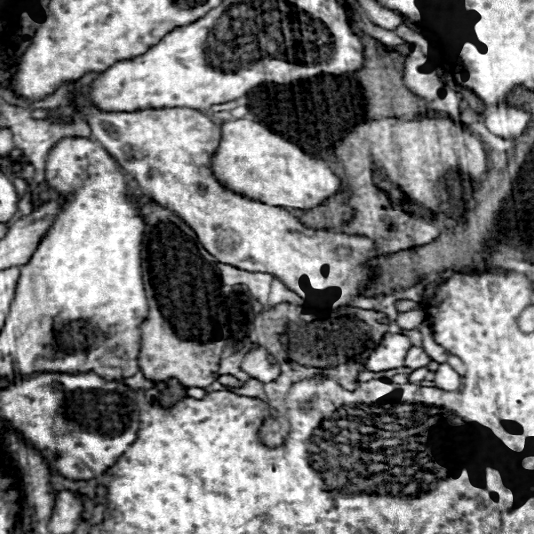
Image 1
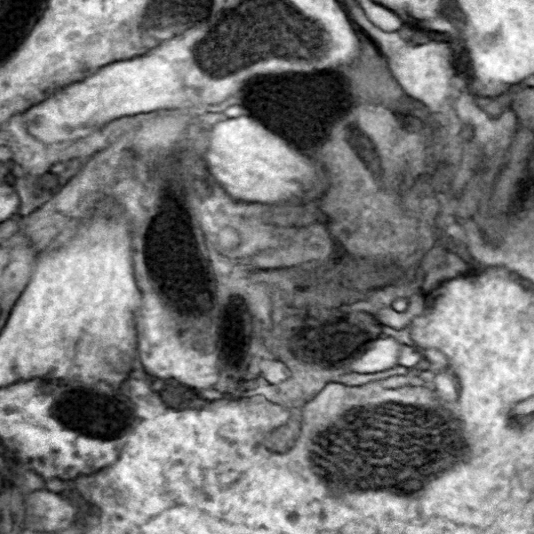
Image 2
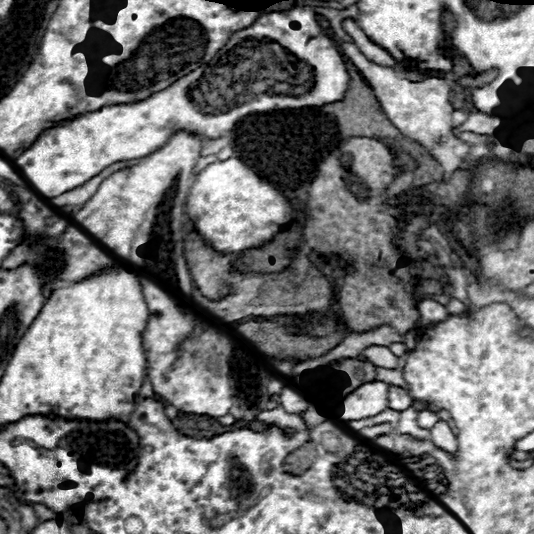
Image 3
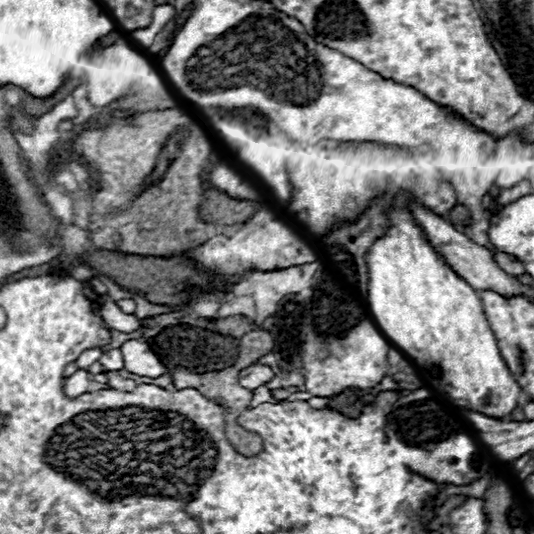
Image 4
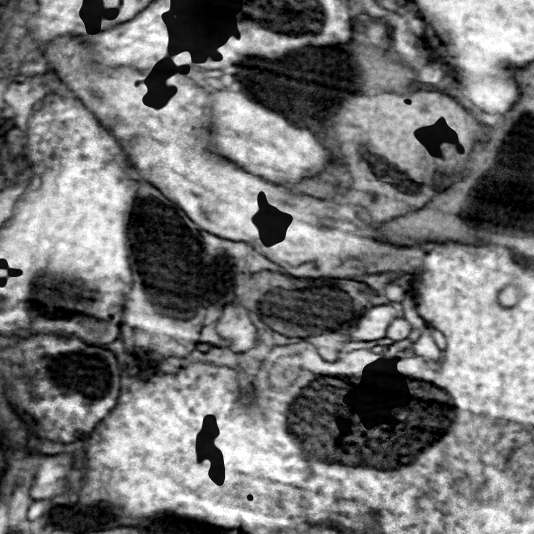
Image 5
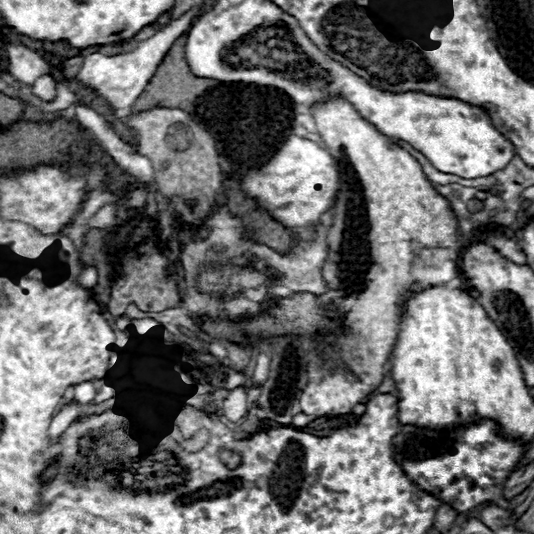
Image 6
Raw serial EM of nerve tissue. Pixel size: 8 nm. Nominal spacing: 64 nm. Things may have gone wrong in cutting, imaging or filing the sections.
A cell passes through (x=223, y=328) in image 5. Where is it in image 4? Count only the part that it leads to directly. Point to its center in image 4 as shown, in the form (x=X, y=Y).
(x=258, y=374)

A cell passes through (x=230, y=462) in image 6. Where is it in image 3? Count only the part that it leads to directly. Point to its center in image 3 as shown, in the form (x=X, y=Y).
(x=301, y=460)

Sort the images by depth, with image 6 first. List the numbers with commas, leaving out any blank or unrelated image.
6, 3, 2, 4, 1, 5

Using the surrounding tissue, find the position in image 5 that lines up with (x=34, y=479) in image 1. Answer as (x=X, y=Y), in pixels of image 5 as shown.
(x=12, y=443)

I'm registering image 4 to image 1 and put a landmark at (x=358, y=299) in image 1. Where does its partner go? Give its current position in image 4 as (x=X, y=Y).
(x=168, y=303)

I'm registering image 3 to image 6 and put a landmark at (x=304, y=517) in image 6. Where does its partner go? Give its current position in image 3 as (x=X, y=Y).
(x=219, y=524)

